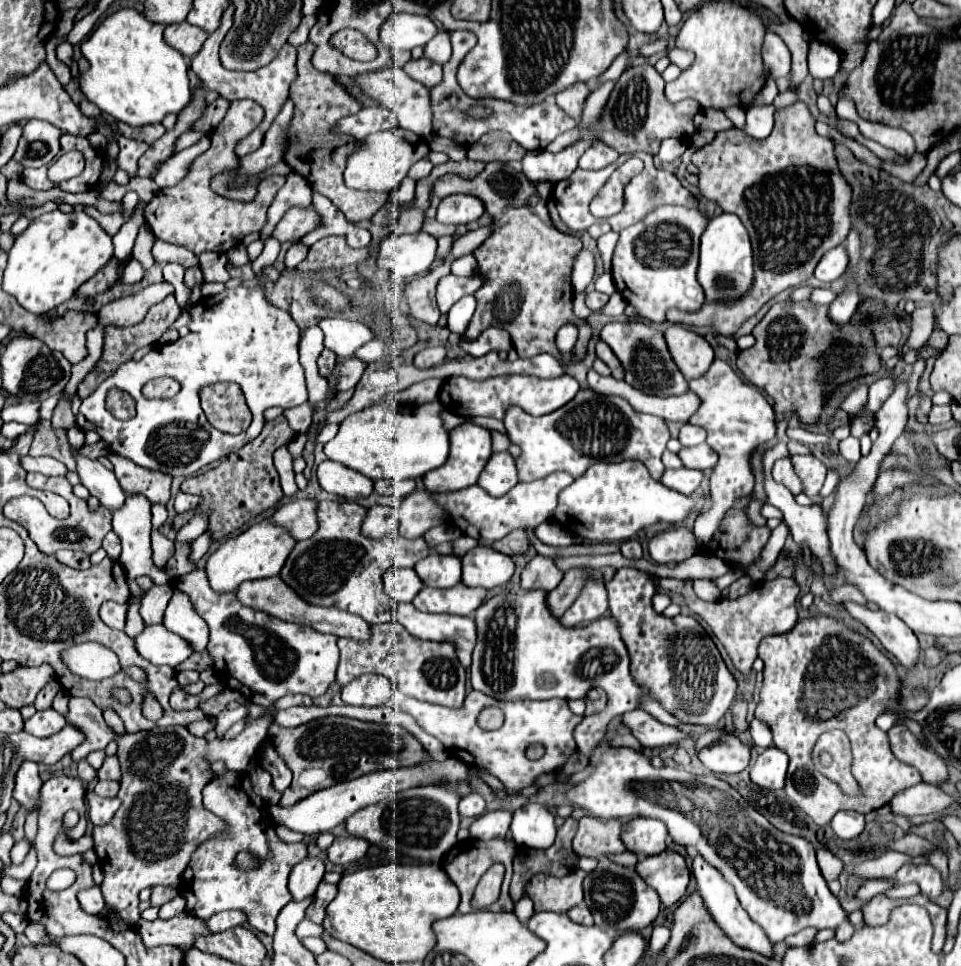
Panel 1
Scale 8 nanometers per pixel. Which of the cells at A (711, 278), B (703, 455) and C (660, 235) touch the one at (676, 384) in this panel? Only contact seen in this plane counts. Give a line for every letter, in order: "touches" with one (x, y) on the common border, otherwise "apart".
A: apart
B: apart
C: touches (648, 321)

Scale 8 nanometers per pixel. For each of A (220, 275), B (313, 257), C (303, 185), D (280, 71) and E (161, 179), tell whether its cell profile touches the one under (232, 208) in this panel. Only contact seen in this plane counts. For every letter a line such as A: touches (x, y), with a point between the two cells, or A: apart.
A: touches (213, 251)
B: apart
C: touches (277, 193)
D: touches (256, 126)
E: touches (190, 166)

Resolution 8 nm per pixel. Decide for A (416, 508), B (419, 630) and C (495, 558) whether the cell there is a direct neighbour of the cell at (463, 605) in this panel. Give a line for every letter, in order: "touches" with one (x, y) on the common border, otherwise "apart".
A: apart
B: touches (439, 613)
C: touches (474, 586)

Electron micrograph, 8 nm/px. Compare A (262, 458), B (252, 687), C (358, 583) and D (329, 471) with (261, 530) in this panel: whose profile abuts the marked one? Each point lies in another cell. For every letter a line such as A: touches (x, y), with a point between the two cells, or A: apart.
A: touches (232, 534)
B: touches (211, 585)
C: touches (288, 558)
D: apart

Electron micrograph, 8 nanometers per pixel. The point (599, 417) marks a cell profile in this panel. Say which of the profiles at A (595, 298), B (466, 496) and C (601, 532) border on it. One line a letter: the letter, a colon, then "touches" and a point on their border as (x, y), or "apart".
A: apart
B: touches (548, 474)
C: touches (620, 462)

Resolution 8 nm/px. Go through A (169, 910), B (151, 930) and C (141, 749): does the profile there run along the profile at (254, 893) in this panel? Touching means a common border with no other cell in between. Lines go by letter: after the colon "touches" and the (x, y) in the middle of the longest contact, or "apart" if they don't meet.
A: touches (185, 901)
B: touches (194, 916)
C: touches (213, 837)

